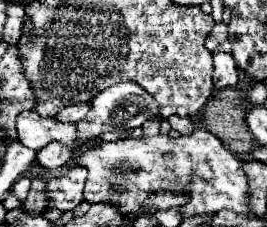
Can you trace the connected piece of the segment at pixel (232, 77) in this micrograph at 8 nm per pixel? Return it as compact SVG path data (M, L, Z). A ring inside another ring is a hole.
M224 41L214 51L214 85L216 87L234 87L238 81L238 67L232 57L232 47Z

